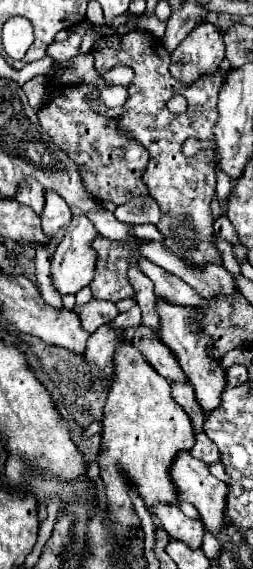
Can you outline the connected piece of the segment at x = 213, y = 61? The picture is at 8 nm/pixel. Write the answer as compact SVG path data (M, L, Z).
M199 24L171 54L169 72L181 84L193 84L199 76L215 74L225 58L225 44L213 24Z

